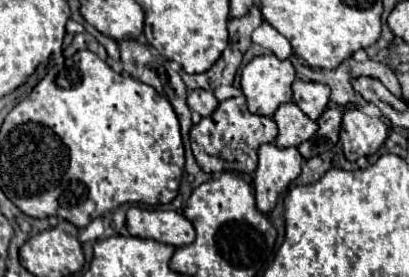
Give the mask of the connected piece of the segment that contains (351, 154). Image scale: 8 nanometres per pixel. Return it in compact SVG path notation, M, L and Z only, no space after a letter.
M347 110L343 114L339 142L345 150L345 158L355 162L361 156L375 154L387 140L389 126L375 116L367 116L363 110Z

